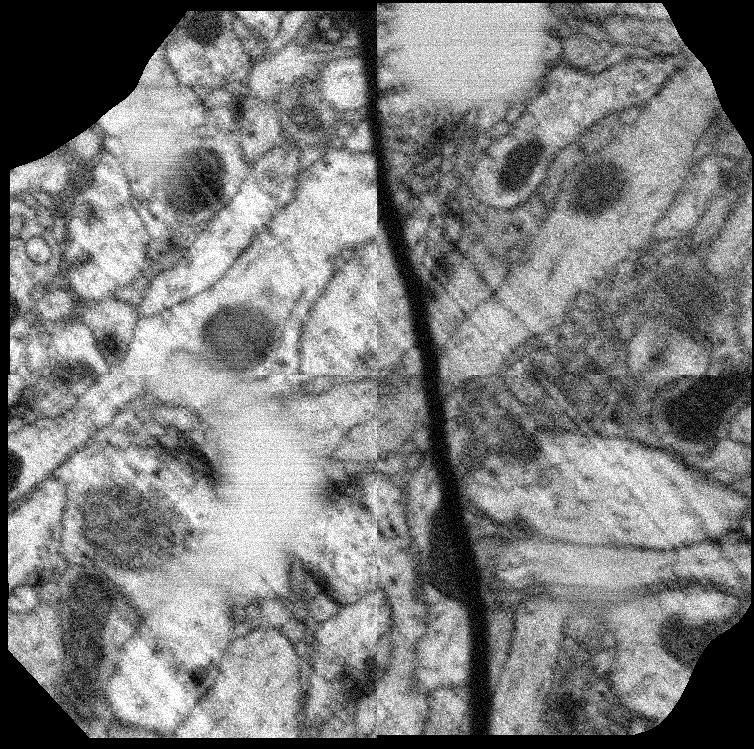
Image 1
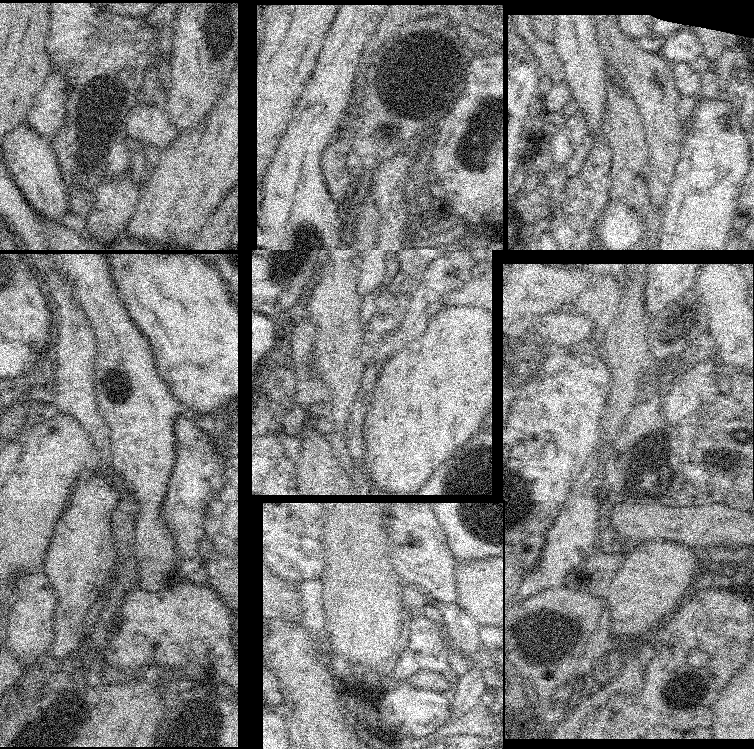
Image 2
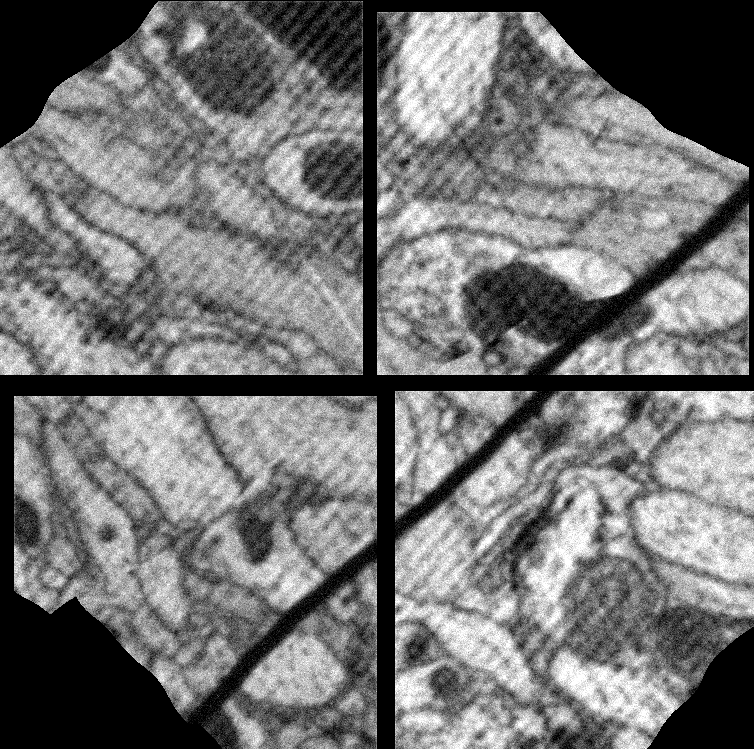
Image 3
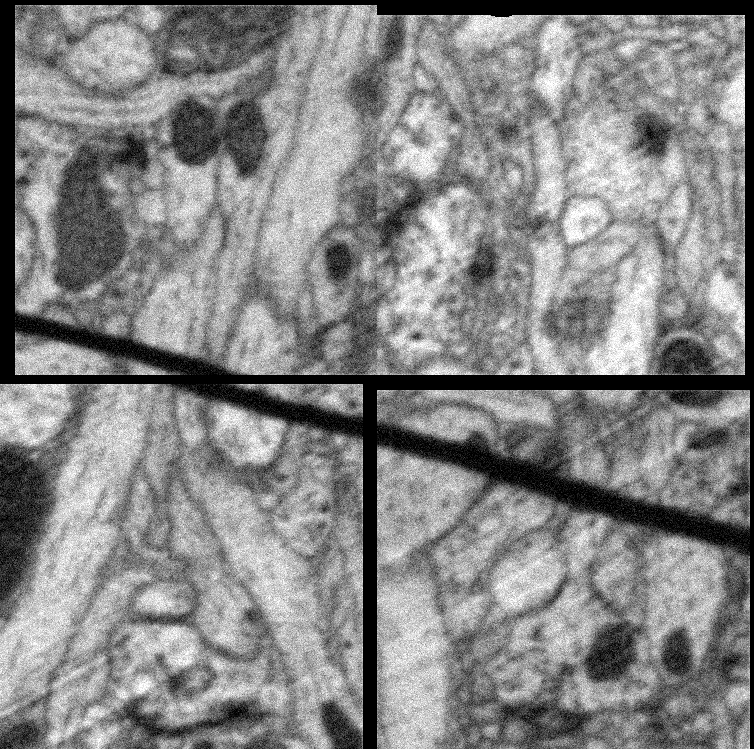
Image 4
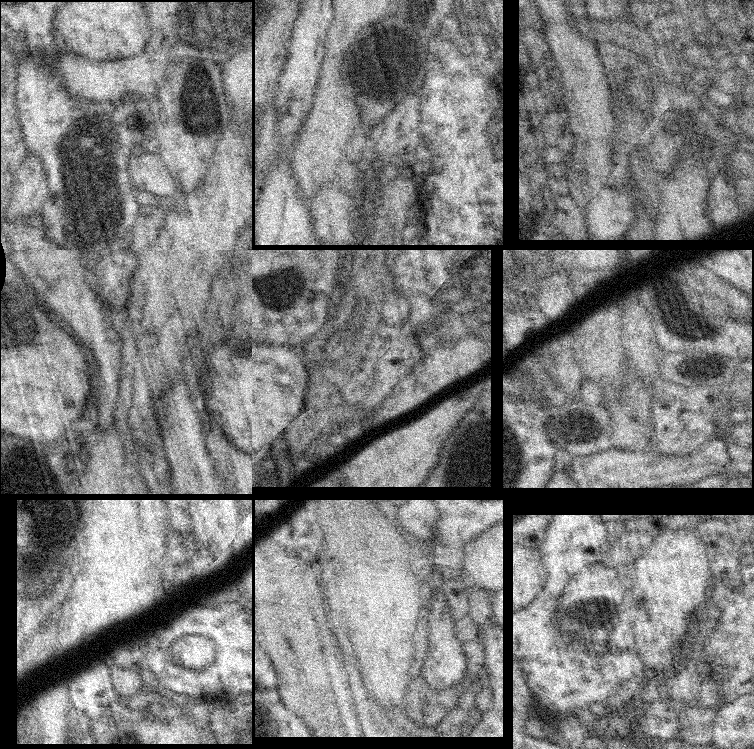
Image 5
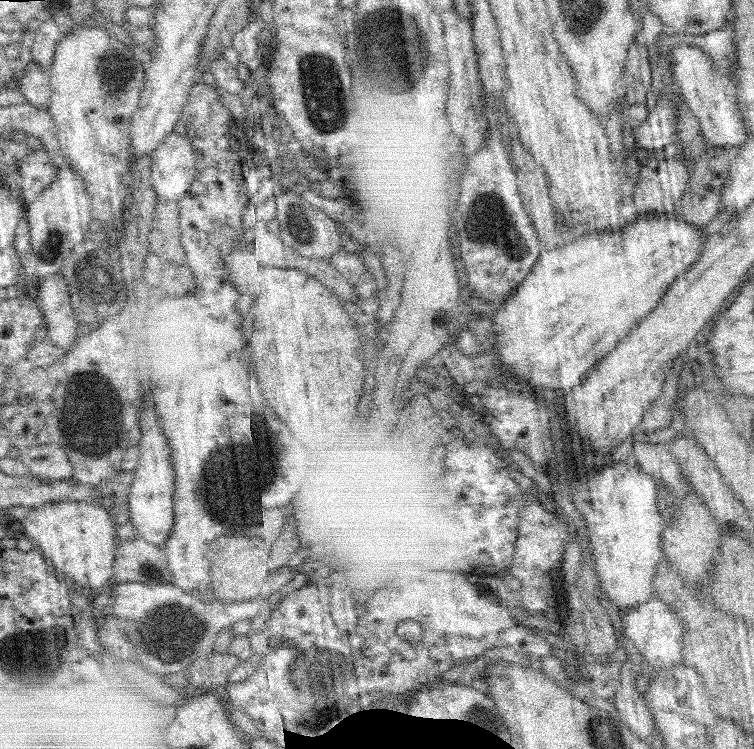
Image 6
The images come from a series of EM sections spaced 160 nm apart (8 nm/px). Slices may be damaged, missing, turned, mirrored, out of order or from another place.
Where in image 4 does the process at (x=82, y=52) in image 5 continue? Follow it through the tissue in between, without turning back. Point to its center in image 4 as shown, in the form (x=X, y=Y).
(x=115, y=59)

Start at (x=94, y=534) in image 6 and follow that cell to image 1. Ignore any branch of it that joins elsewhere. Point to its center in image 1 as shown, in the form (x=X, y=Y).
(x=104, y=249)

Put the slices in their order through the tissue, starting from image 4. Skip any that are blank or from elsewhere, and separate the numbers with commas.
4, 5, 2, 6, 1, 3

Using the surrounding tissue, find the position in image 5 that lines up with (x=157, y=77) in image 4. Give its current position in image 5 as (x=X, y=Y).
(x=162, y=60)

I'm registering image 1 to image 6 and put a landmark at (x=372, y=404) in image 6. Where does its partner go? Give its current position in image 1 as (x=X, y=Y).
(x=367, y=387)

